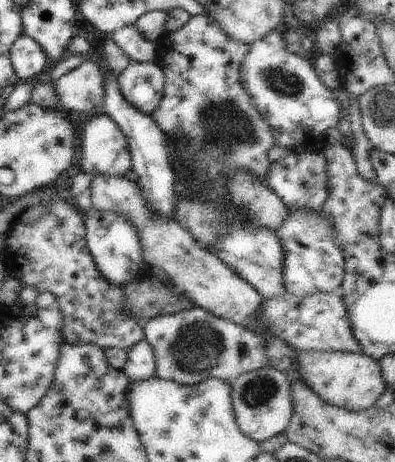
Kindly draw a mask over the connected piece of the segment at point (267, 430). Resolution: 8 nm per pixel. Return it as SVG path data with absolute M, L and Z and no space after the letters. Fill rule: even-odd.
M273 366L239 376L233 382L231 396L241 432L257 442L269 440L273 436L283 433L293 418L291 382L287 380L285 372L275 369Z

